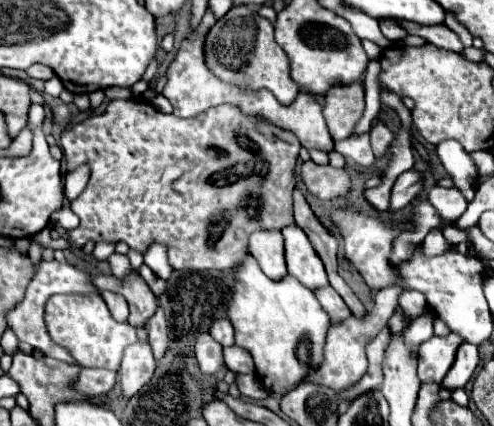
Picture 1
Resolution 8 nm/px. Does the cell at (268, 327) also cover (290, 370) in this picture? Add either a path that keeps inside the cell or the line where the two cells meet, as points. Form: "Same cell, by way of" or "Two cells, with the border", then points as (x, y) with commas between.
Same cell, by way of (277, 347)

